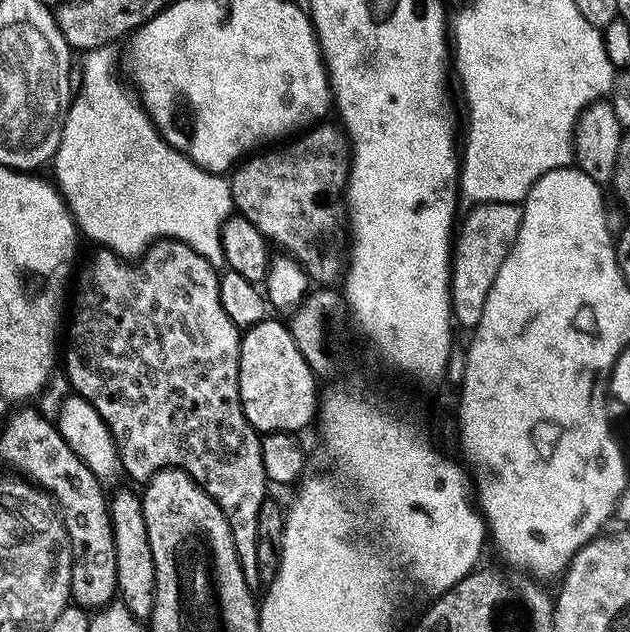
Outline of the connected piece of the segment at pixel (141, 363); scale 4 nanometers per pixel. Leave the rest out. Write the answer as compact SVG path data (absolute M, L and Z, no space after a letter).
M157 240L144 251L139 260L125 260L112 250L103 248L95 251L97 254L78 270L78 277L74 282L74 294L76 290L77 310L72 314L72 323L67 323L66 338L68 334L68 347L62 350L62 373L68 378L71 389L98 412L100 419L108 426L112 439L116 442L116 451L120 453L120 465L123 473L129 474L137 484L143 484L151 480L157 470L175 468L184 470L190 477L203 488L222 508L226 520L230 524L230 532L234 540L236 555L242 568L242 576L246 584L256 588L261 585L258 576L258 512L266 501L264 486L266 479L262 468L262 448L260 447L261 435L246 420L246 412L240 403L240 389L238 388L238 368L240 367L240 339L241 331L226 316L222 309L222 300L218 296L218 284L220 274L213 263L208 262L194 248L190 248L185 242L175 240Z

